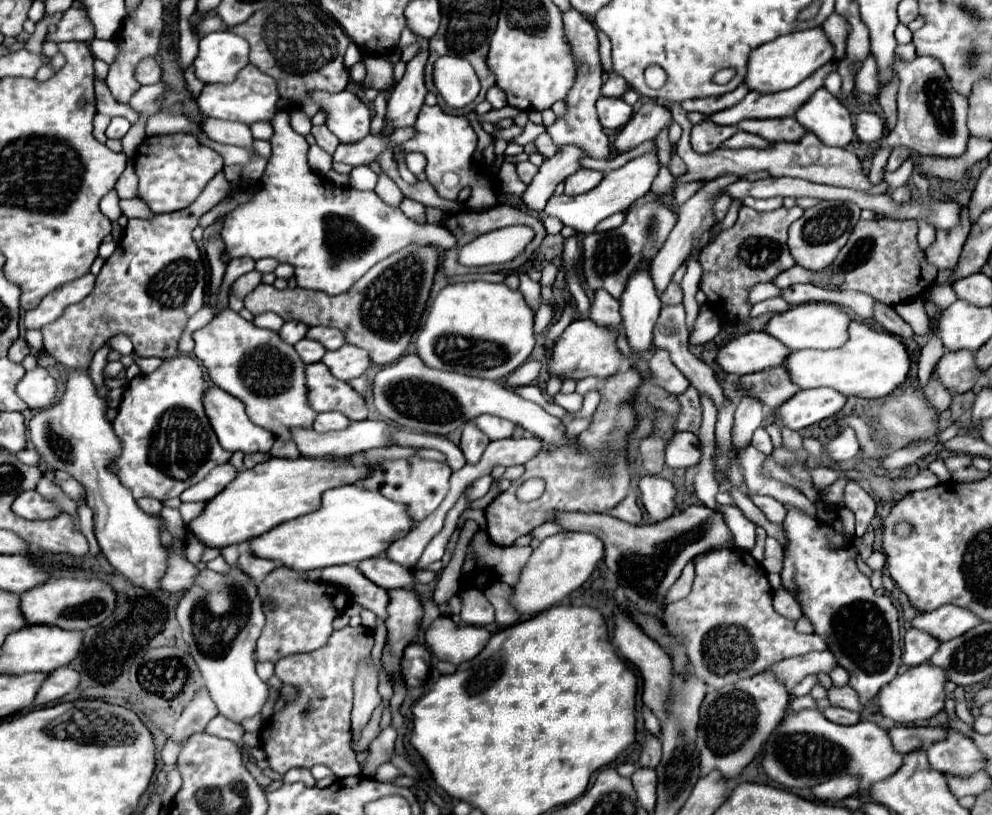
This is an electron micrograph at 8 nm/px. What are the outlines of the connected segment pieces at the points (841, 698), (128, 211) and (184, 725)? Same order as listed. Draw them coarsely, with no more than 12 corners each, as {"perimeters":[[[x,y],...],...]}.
{"perimeters":[[[831,685],[831,705],[861,711],[857,693],[849,685]],[[139,198],[121,199],[128,218],[150,219],[154,215]],[[207,689],[199,691],[185,707],[173,743],[203,731],[217,715]]]}

